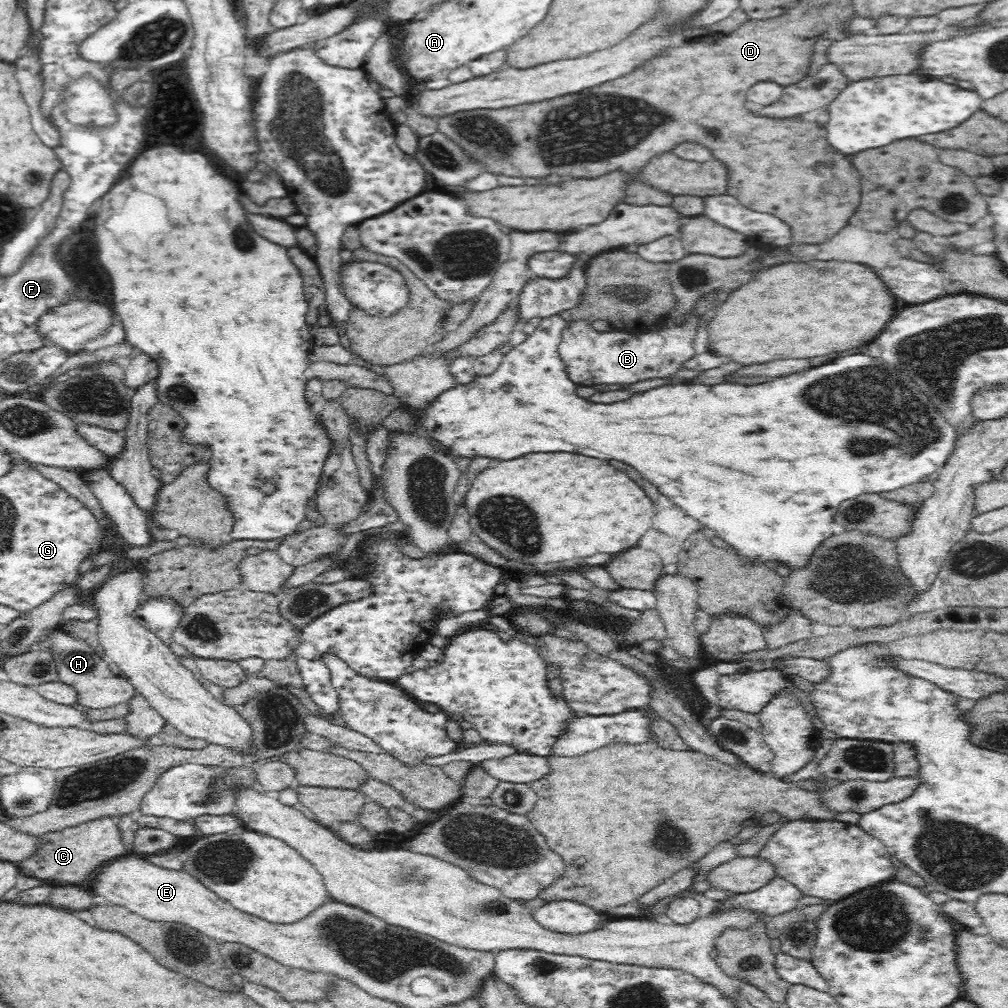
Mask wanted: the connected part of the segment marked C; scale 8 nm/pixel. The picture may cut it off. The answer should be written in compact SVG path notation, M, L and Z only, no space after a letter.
M100 816L75 826L58 828L41 837L42 844L37 852L17 865L26 877L43 881L58 880L64 884L84 885L89 880L90 874L100 864L110 858L132 853L132 850L124 843L120 829L112 816Z

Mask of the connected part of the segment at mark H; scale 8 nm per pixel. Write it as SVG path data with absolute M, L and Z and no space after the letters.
M58 628L48 632L47 637L50 639L50 649L60 681L75 688L79 705L94 709L107 708L126 703L132 697L134 688L128 680L120 674L113 674L101 655L89 643L77 637L71 637Z

